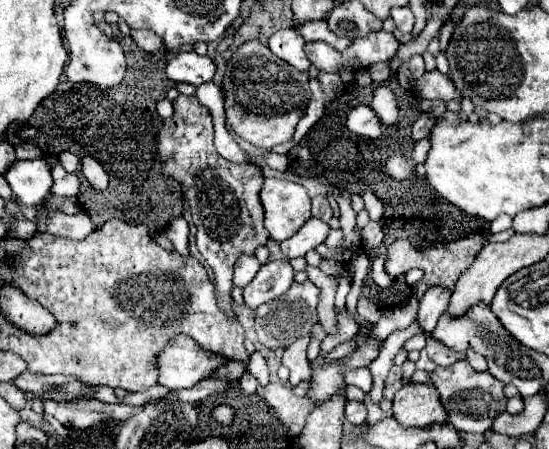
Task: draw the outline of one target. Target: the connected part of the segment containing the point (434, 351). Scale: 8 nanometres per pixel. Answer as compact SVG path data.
M427 336L427 356L437 364L437 366L447 366L447 364L455 364L457 360L465 358L465 352L453 352L451 348L445 348L439 340L433 340L431 336Z

